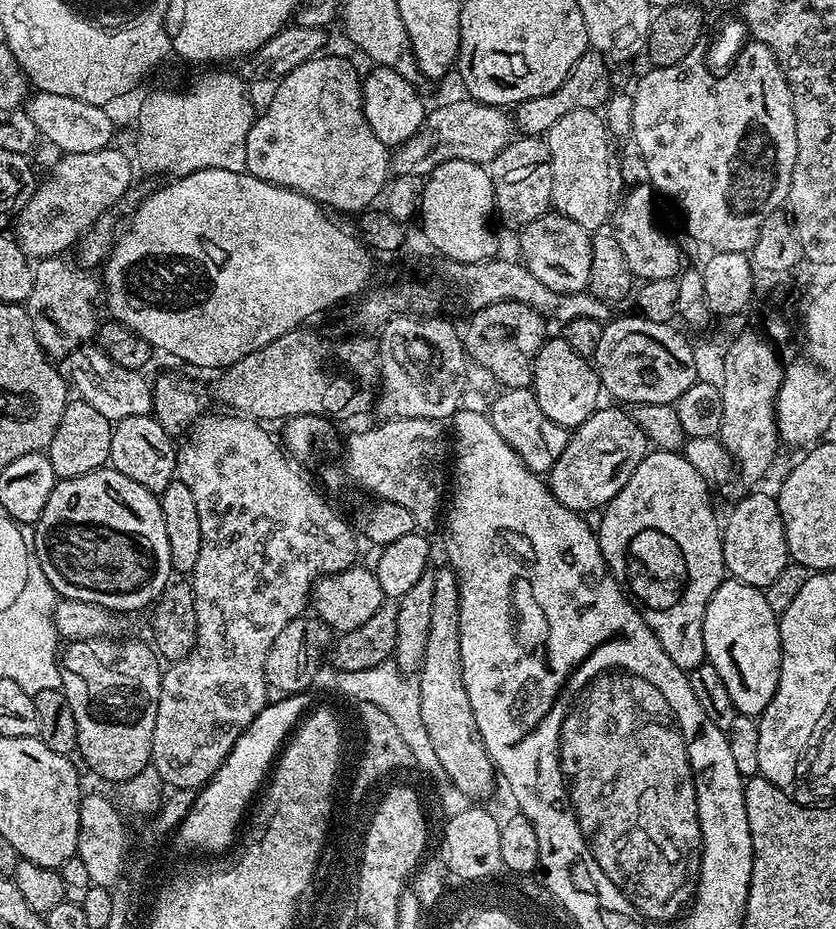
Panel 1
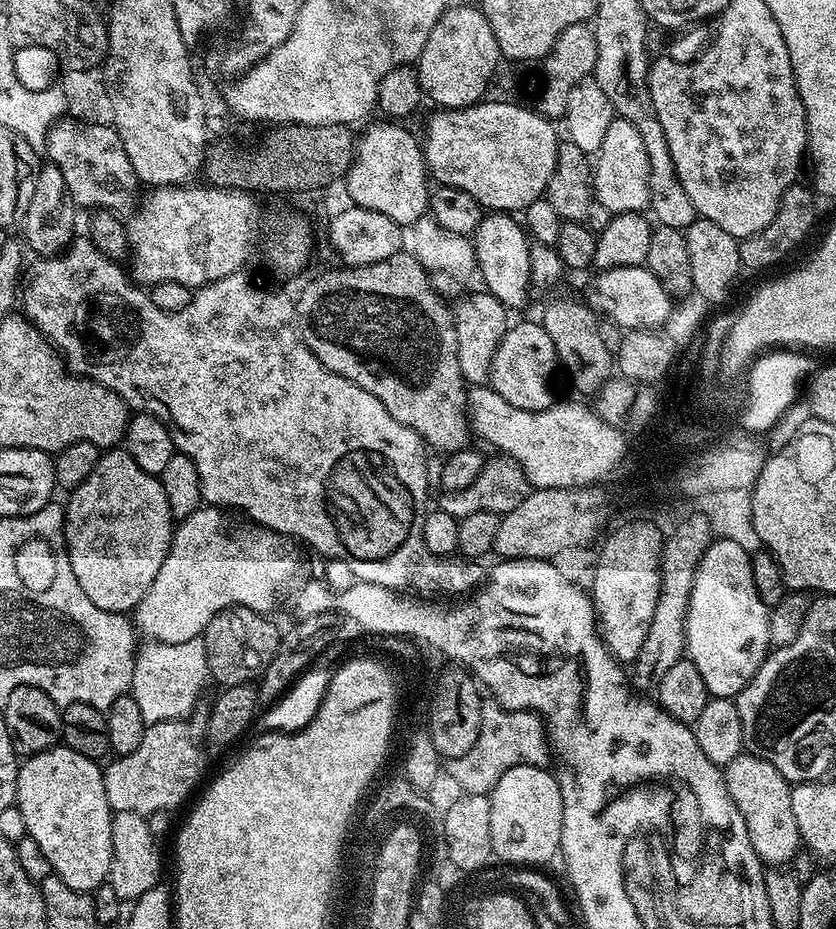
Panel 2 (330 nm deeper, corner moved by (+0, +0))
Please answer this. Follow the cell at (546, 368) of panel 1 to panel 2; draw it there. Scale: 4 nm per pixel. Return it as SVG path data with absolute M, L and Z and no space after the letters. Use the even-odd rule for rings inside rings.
M524 320L521 324L513 323L506 330L502 342L498 342L498 350L494 350L494 362L488 375L490 386L510 406L514 406L522 414L541 412L553 407L552 375L558 372L558 361L554 342L550 342L550 334L546 334L543 323Z

